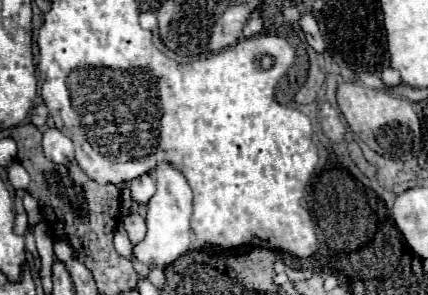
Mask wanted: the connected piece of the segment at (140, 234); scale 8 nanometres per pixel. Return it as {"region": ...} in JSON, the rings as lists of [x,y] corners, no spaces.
{"region":[[[130,212],[130,214],[122,216],[120,222],[122,222],[122,226],[126,228],[128,238],[130,238],[132,244],[138,244],[138,242],[146,236],[146,220],[144,220],[140,214]]]}

